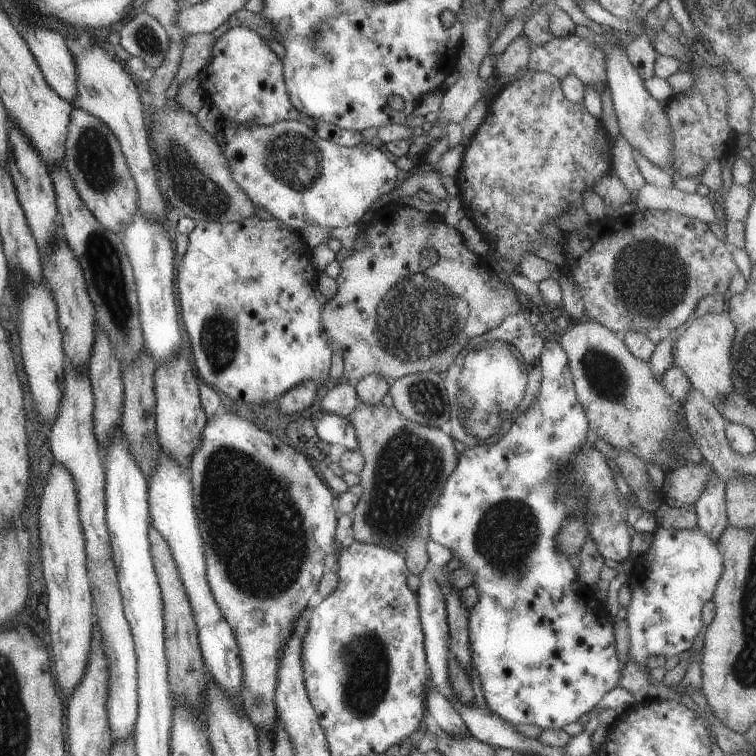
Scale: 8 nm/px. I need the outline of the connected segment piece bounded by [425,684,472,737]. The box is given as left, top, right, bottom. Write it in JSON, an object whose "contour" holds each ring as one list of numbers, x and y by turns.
{"contour":[[431,684,427,688,425,708,427,709,426,712,432,714,436,719,444,733,448,733,453,737,472,736,454,705,442,693,439,693,438,690,432,687]]}

